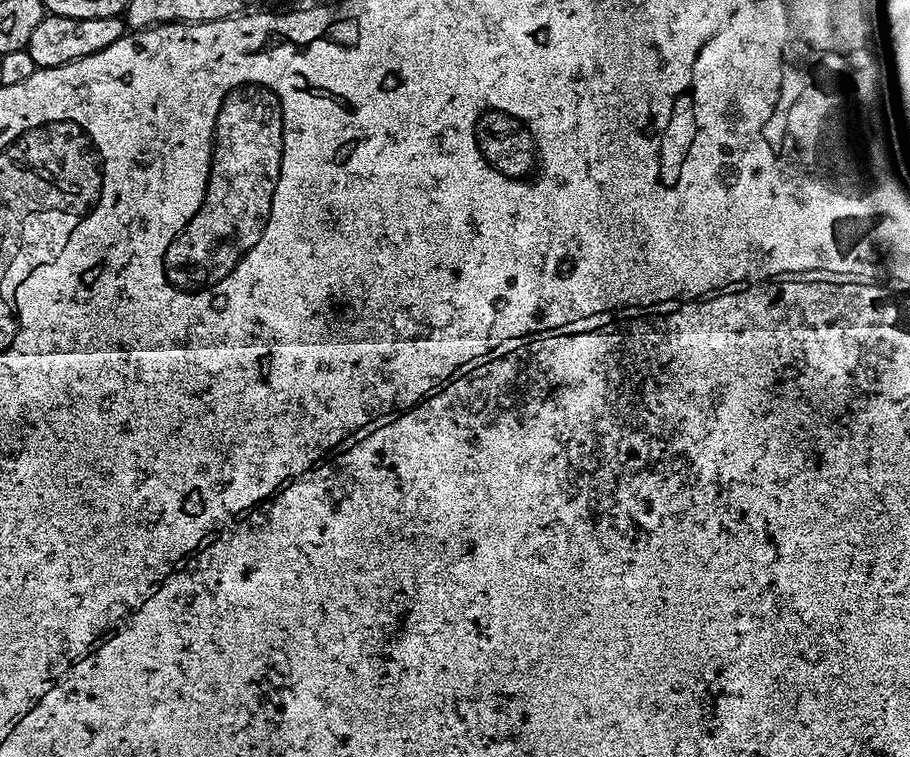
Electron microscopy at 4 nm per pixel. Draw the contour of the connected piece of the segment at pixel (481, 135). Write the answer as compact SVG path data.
M484 104L484 108L479 108L472 115L470 131L472 148L488 172L496 172L496 176L501 176L507 184L540 184L544 176L544 156L540 156L536 132L532 132L532 124L528 124L524 116L516 116L516 112L508 112L504 108L495 108L493 104Z

